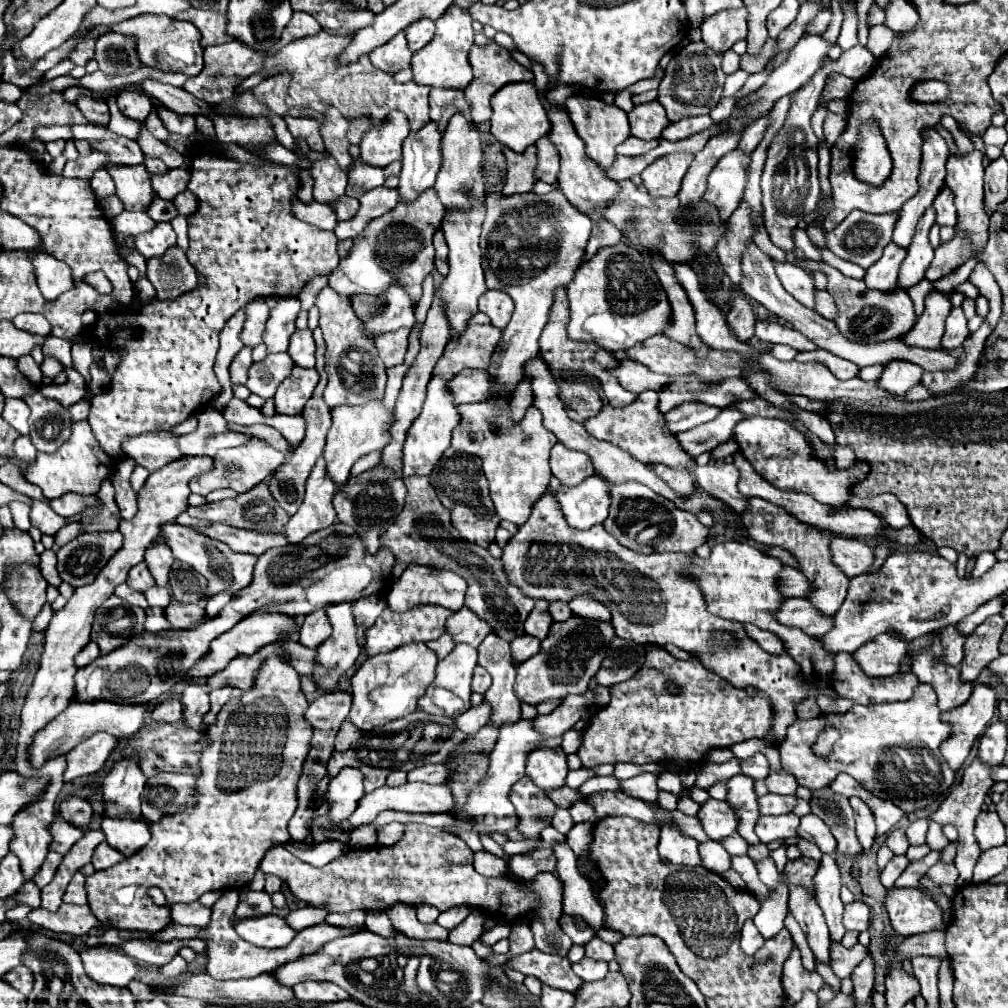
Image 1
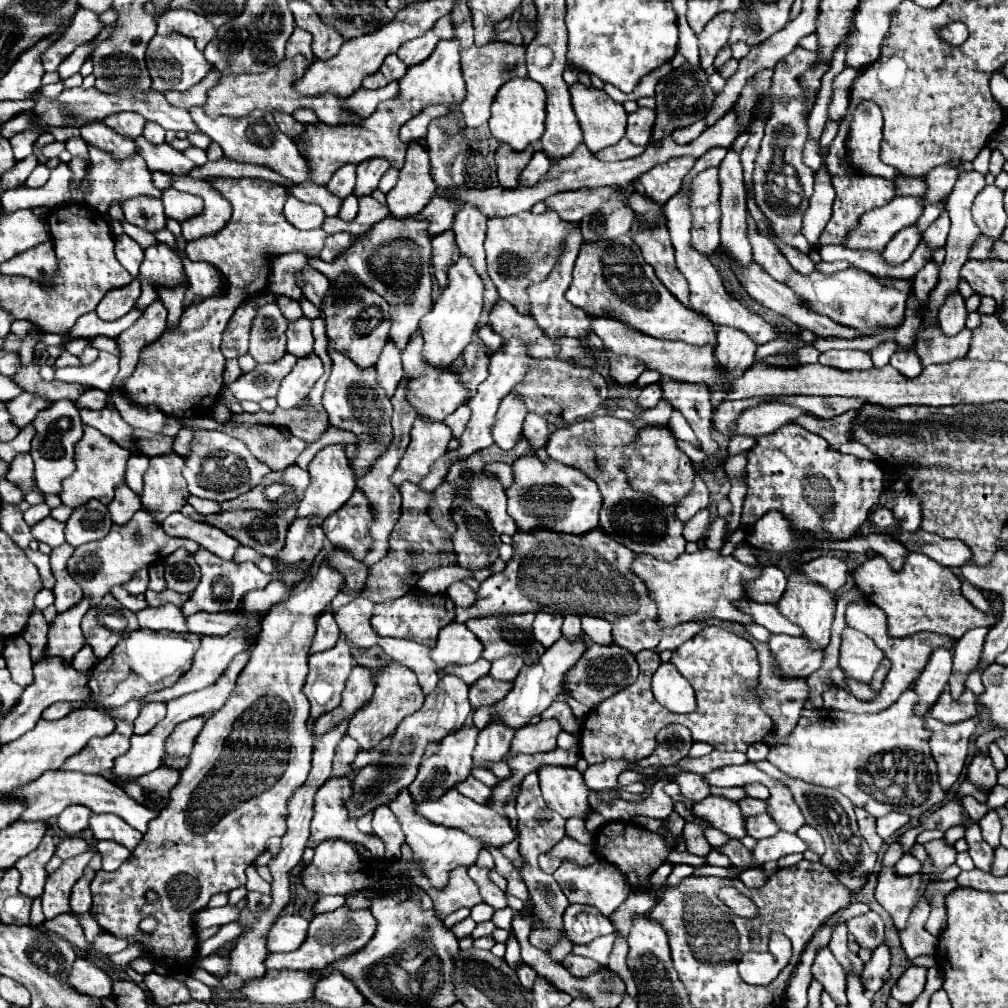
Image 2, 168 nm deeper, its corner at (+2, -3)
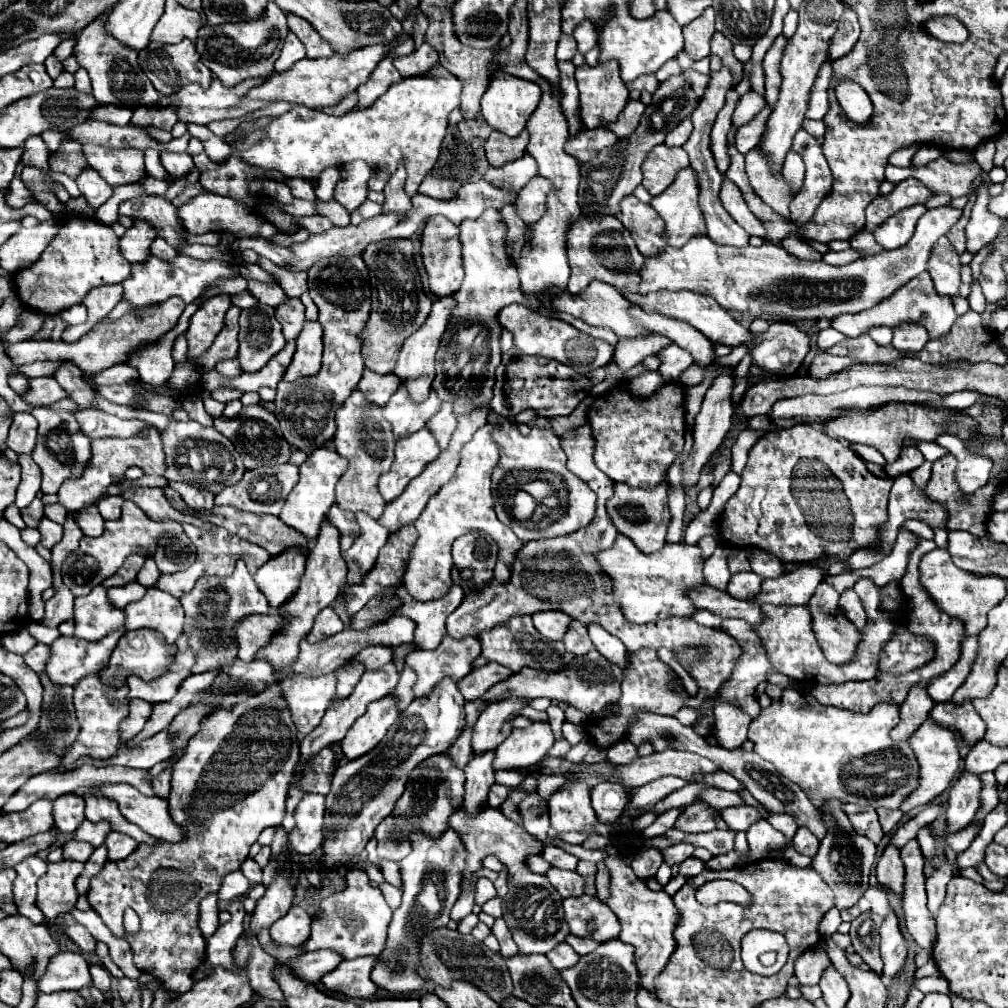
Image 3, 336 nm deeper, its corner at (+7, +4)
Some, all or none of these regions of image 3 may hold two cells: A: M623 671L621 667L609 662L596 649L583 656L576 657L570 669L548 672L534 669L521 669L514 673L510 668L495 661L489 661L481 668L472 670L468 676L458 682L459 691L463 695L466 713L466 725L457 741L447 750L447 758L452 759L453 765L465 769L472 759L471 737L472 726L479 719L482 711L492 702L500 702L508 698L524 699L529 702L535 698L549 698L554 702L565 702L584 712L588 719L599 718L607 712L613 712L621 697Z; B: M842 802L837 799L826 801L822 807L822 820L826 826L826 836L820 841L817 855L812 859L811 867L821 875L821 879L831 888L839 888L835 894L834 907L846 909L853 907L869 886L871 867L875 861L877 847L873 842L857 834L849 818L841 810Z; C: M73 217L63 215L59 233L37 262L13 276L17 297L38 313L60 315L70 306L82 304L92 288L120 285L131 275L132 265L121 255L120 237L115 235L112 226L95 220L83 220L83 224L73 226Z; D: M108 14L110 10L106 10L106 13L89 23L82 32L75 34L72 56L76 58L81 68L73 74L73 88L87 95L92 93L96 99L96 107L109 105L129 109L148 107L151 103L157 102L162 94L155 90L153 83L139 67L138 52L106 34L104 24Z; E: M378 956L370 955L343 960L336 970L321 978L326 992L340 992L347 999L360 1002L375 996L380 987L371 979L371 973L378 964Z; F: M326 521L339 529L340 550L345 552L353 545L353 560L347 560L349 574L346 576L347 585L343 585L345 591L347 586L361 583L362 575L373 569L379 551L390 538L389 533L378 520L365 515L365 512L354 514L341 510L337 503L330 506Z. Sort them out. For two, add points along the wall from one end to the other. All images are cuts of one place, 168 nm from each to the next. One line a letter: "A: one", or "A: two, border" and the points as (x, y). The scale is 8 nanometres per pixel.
A: two, border (514, 673), (494, 684), (482, 697), (466, 702)
B: one
C: one
D: two, border (81, 68), (88, 74), (92, 92)
E: one
F: two, border (355, 514), (359, 530), (352, 544)

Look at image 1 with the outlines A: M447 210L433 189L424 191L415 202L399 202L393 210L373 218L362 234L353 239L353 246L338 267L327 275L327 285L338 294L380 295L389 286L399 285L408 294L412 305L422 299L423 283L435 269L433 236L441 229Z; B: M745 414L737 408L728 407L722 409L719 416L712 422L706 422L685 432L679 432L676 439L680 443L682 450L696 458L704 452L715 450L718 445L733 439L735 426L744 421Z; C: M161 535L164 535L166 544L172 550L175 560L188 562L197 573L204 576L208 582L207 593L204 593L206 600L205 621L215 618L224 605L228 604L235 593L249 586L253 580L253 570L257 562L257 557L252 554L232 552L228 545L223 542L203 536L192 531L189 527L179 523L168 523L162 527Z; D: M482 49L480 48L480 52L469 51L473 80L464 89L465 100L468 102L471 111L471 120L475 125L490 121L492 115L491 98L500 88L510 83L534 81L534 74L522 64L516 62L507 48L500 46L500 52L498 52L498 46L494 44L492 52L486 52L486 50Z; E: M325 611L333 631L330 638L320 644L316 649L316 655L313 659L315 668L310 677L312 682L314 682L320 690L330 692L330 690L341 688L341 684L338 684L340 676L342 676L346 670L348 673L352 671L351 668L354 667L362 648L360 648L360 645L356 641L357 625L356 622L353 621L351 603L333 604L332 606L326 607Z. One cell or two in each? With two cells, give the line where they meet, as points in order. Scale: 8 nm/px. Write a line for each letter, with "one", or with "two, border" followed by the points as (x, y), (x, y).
A: one
B: one
C: two, border (233, 594), (226, 590), (218, 592), (206, 600)
D: one
E: one

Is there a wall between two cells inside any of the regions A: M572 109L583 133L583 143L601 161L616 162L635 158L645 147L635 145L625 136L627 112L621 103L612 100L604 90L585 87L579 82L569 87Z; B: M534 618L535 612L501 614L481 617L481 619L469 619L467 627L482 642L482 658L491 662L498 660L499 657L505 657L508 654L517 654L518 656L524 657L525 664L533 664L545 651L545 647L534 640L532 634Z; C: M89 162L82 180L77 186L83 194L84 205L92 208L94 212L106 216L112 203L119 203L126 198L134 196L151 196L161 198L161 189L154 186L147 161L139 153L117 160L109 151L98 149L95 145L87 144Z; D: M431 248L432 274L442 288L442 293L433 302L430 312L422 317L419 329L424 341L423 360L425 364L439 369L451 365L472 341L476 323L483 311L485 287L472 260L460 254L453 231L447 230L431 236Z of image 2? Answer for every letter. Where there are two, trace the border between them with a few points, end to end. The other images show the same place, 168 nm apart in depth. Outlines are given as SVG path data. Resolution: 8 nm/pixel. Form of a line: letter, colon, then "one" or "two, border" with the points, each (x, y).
A: two, border (625, 136), (622, 136), (614, 144), (603, 148), (595, 154)
B: one
C: one
D: two, border (460, 254), (447, 270), (447, 284), (442, 288)

